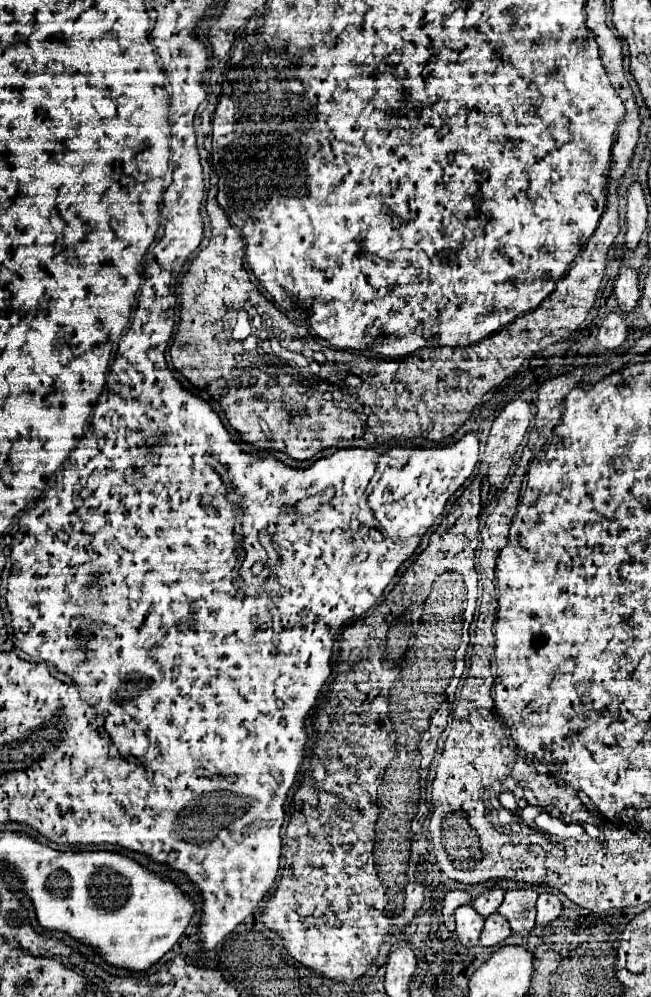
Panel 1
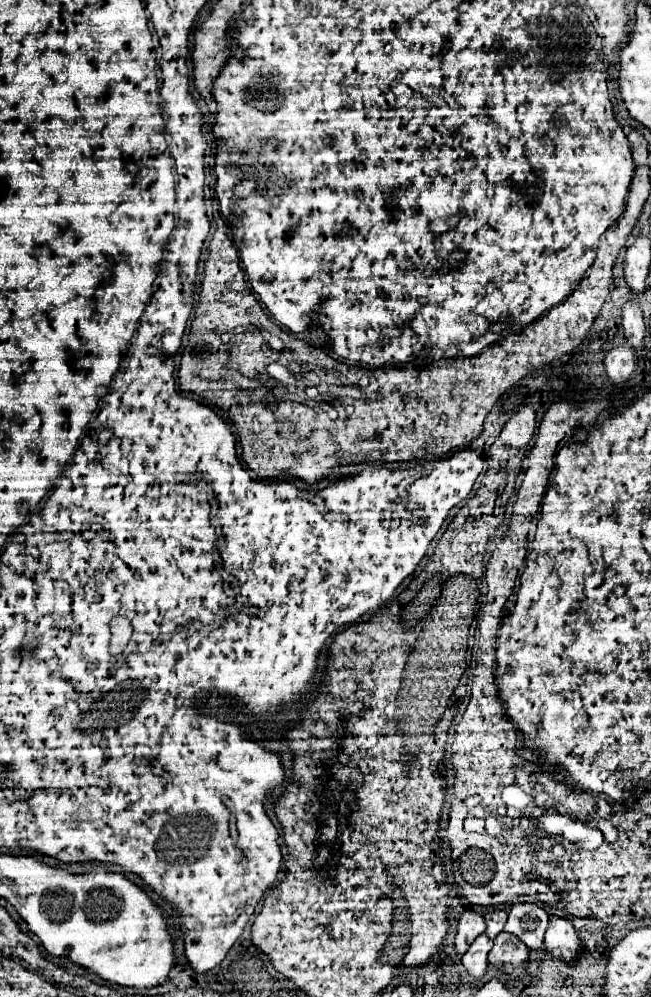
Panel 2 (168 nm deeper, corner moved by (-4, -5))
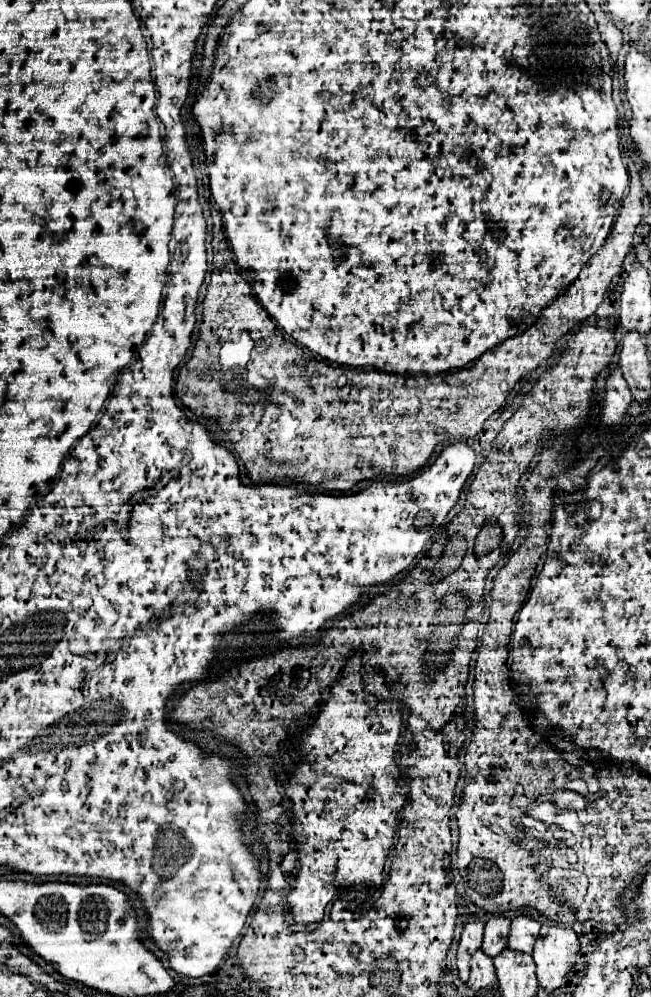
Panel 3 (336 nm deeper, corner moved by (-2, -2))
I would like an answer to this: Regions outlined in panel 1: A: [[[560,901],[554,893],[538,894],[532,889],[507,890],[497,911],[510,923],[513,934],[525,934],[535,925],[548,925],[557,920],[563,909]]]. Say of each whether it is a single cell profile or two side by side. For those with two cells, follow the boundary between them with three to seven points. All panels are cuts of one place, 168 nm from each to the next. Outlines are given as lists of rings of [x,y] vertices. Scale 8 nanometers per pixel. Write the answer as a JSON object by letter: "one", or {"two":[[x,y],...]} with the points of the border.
{"A":{"two":[[539,894],[535,901],[535,924]]}}

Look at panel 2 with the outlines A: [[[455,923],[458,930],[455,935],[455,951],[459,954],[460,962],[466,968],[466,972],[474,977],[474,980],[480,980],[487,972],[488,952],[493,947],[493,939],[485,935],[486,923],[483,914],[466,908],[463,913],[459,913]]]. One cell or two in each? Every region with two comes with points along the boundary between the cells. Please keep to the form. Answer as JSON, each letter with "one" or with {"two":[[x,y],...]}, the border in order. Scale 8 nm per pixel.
{"A":{"two":[[484,933],[482,932],[466,948],[461,956]]}}

